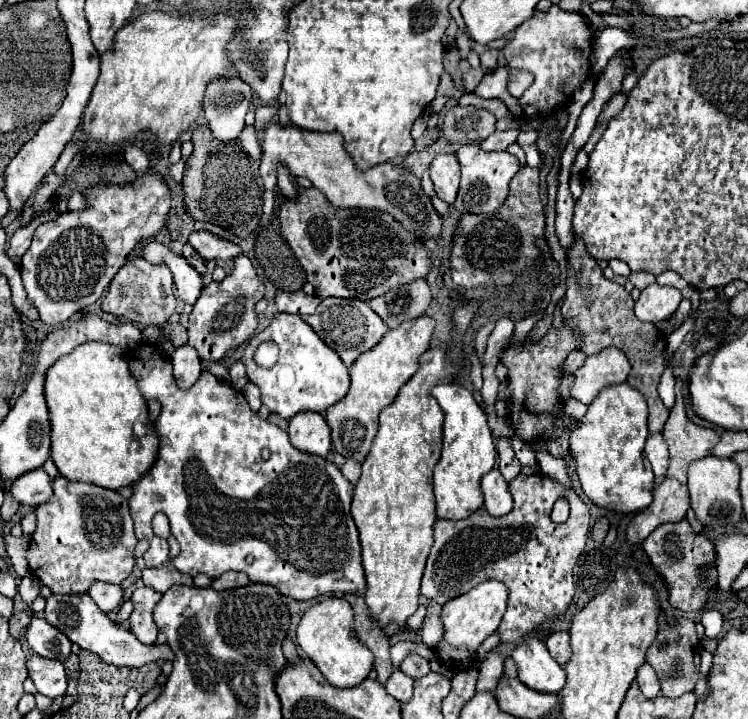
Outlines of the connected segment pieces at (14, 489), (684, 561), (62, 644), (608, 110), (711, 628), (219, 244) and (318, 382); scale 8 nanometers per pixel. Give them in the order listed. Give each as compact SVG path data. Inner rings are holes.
M44 469L28 471L10 485L10 493L24 507L38 507L52 497L52 481Z
M686 517L678 523L662 523L656 527L642 543L652 565L666 579L670 589L670 605L680 611L698 611L710 599L710 593L716 589L716 569L710 569L700 577L702 567L712 567L716 561L716 551L712 543L698 533L692 533Z
M34 617L26 629L28 645L34 649L34 653L58 661L66 661L70 657L72 643L60 633L56 627L46 623L44 619Z
M620 91L620 93L616 93L616 95L612 95L612 97L610 97L610 101L604 105L604 109L602 109L602 113L600 113L600 117L598 117L599 124L592 132L587 143L584 145L584 149L586 149L588 153L591 153L594 150L596 144L606 130L608 123L610 123L610 119L612 119L612 117L616 117L616 115L624 109L624 105L626 105L626 93L622 93L622 91Z
M704 609L700 623L704 625L708 639L718 639L718 635L722 631L722 615L720 613L716 613L714 609Z
M194 231L190 235L190 245L202 255L204 261L234 259L236 255L242 253L236 243L228 243L226 239L216 239L216 235L208 235L208 231Z
M276 313L270 325L248 341L242 361L246 365L248 379L260 387L262 405L266 405L272 413L284 419L290 419L300 411L322 413L330 405L338 403L350 387L348 369L344 367L340 357L328 345L322 343L322 339L306 321L302 321L300 315ZM262 341L274 341L280 347L280 359L272 369L260 369L252 361L252 355Z

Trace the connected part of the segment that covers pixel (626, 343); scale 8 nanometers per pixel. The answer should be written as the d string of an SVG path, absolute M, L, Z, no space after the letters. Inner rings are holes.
M574 239L574 245L568 253L568 289L566 289L564 303L562 303L562 315L570 327L584 333L582 351L586 355L596 355L608 347L618 347L626 353L630 365L632 365L632 387L644 395L648 409L650 409L648 433L650 435L660 433L668 419L668 413L670 413L660 403L658 393L656 393L658 379L664 371L666 337L660 329L656 329L656 325L636 319L634 301L632 301L630 293L622 285L608 281L604 277L602 269L586 253L584 243L580 239Z

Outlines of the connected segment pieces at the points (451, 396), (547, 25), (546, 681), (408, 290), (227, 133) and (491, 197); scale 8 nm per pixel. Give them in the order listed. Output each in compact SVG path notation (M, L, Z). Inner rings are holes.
M460 383L436 385L432 395L444 411L442 457L434 469L436 515L440 519L464 519L482 507L480 479L496 463L496 445L486 421L486 413L480 409L466 387Z
M552 5L548 11L536 11L530 21L516 29L514 39L510 39L500 49L506 59L506 69L486 73L474 93L484 99L500 99L510 109L510 115L514 115L516 119L552 115L554 111L566 107L572 95L582 89L588 79L592 67L592 33L594 31L582 13L564 11L558 5ZM510 71L528 71L534 75L534 83L518 99L508 91ZM516 105L530 109L516 109Z
M530 637L522 641L512 651L512 659L518 669L518 679L534 691L558 693L566 683L562 665L558 665L550 657L546 643L540 641L538 637Z
M416 279L412 283L404 283L404 287L394 287L392 291L372 299L370 307L390 329L394 329L404 321L424 315L430 301L432 295L426 279Z
M222 77L208 85L204 97L204 117L208 119L214 139L232 141L240 137L244 117L250 107L244 87L248 85L238 77Z
M464 145L458 149L456 157L462 167L462 183L460 183L460 191L458 191L454 207L460 213L488 213L490 215L508 197L508 185L512 177L520 171L518 159L506 151L488 153L480 145Z

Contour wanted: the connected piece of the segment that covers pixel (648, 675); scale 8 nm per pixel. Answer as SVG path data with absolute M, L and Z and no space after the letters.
M644 663L640 669L638 669L638 677L636 677L636 683L638 683L638 689L644 697L652 699L652 697L658 697L660 695L660 683L658 683L658 677L656 673L652 671L652 667L648 663Z

